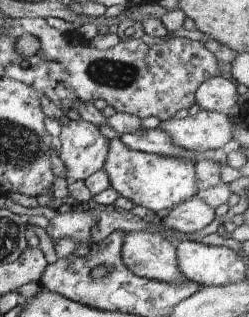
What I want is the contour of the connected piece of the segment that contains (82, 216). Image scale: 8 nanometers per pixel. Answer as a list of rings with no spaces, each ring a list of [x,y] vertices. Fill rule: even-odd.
[[[68,212],[61,213],[52,218],[49,226],[45,228],[47,234],[53,238],[53,244],[57,239],[69,237],[78,245],[81,242],[92,247],[93,242],[89,242],[89,234],[96,230],[97,218],[95,212]],[[92,213],[92,214],[91,214]]]

